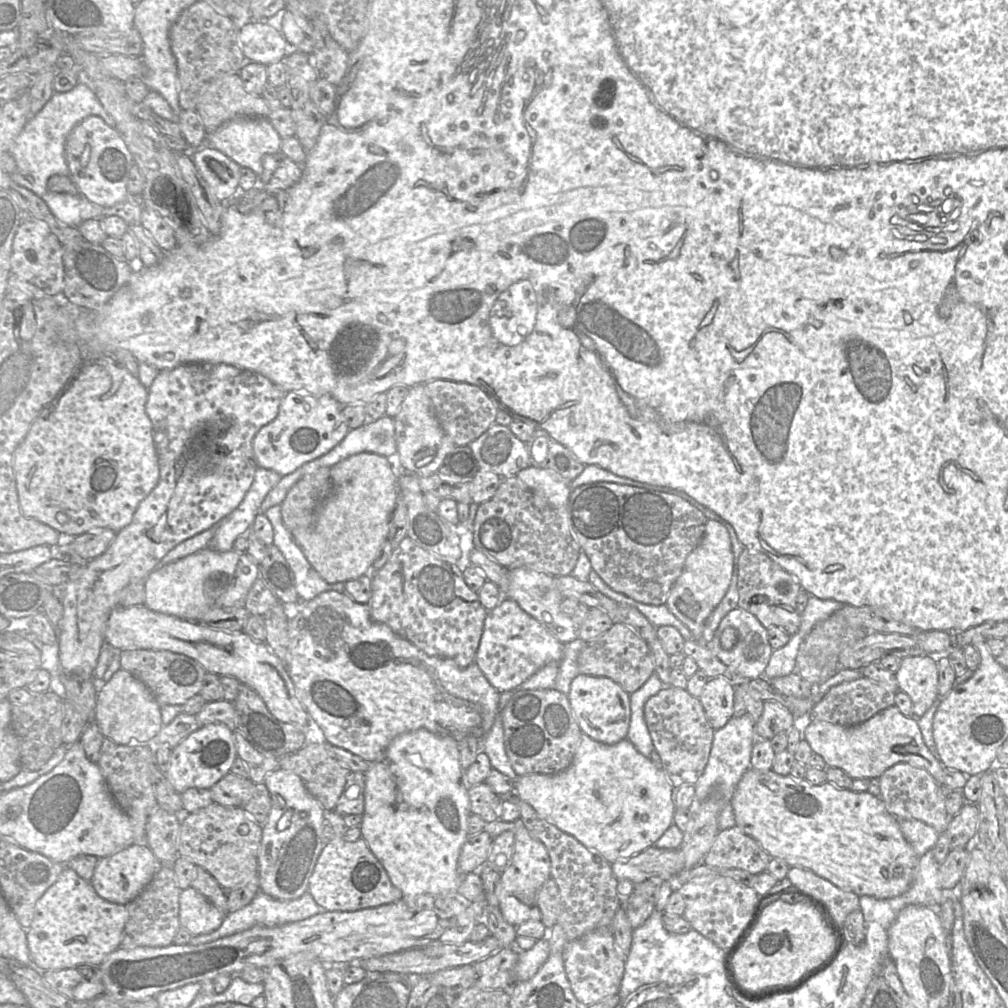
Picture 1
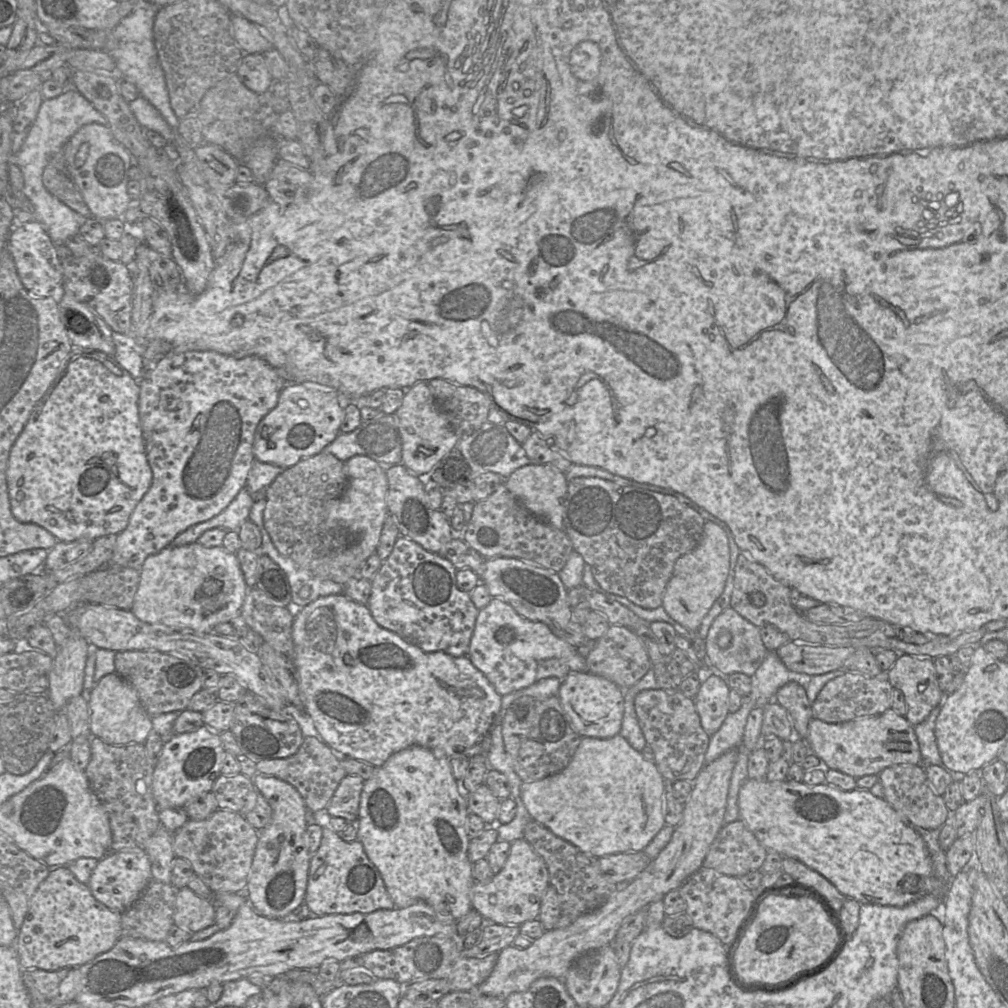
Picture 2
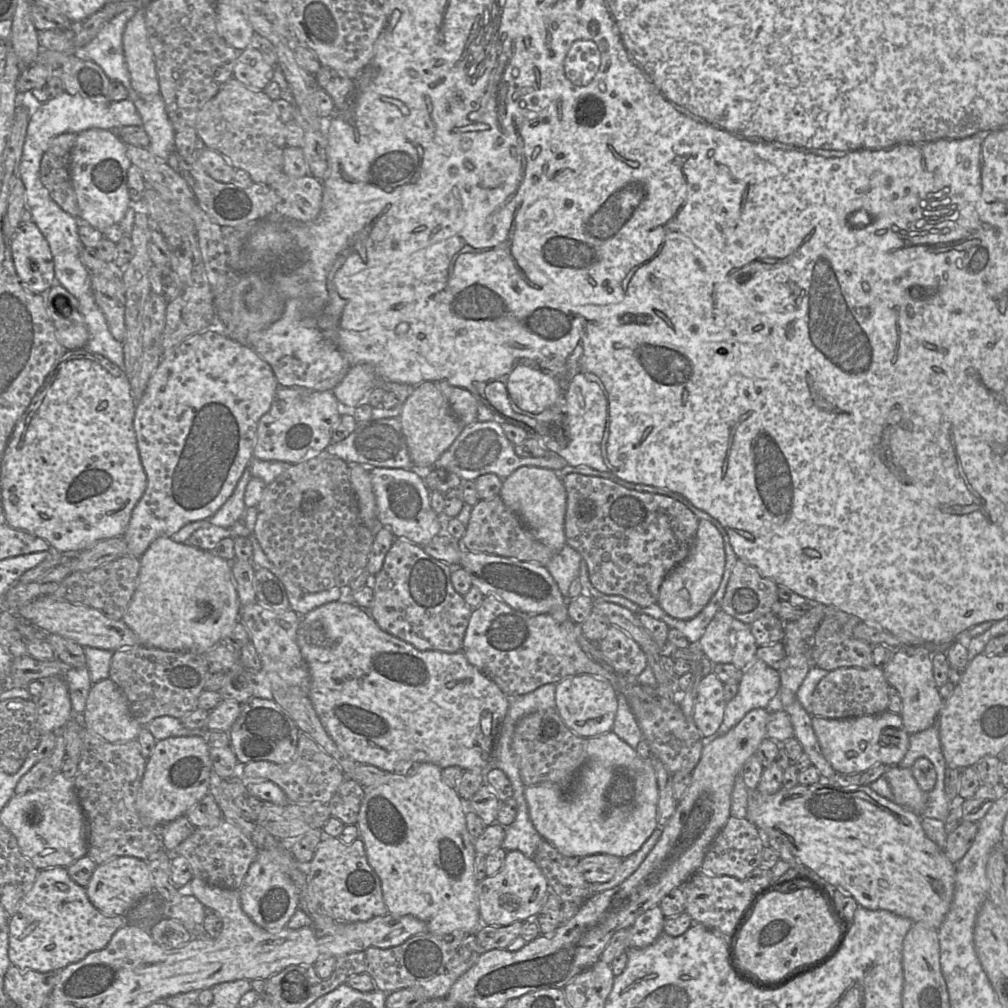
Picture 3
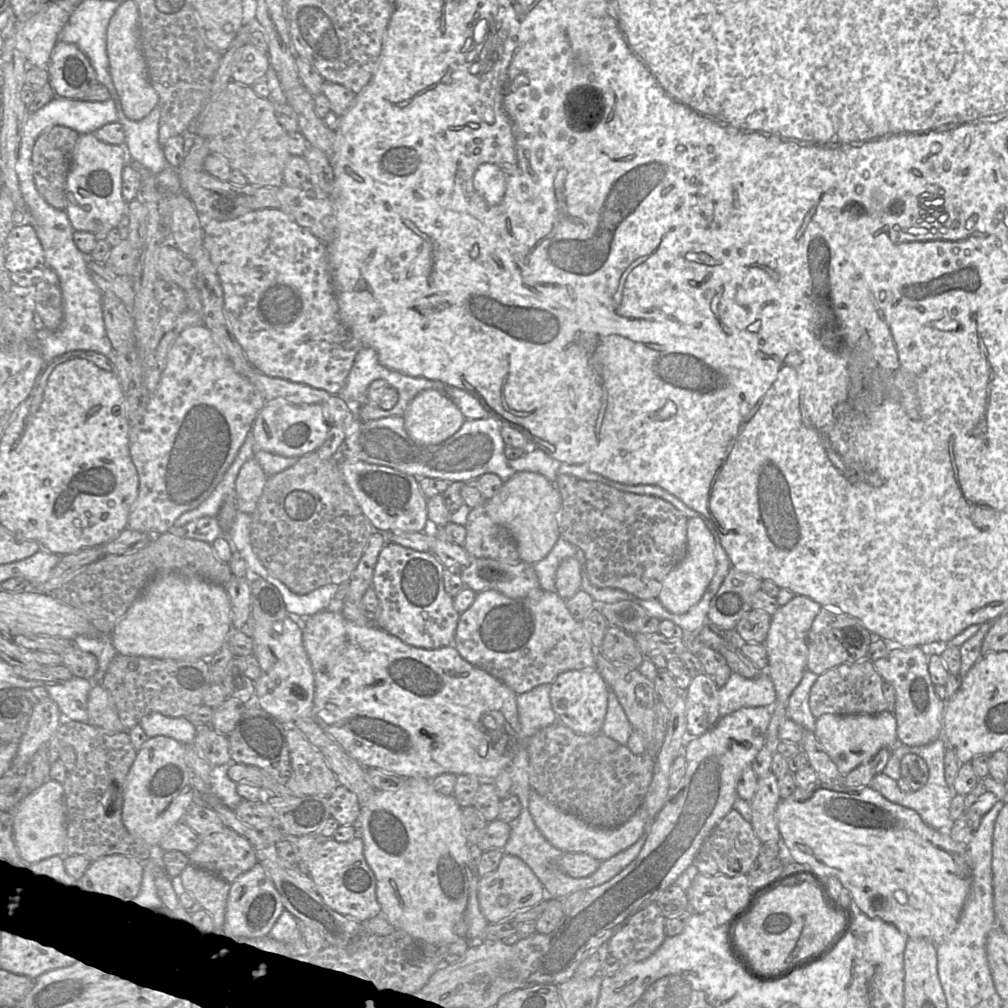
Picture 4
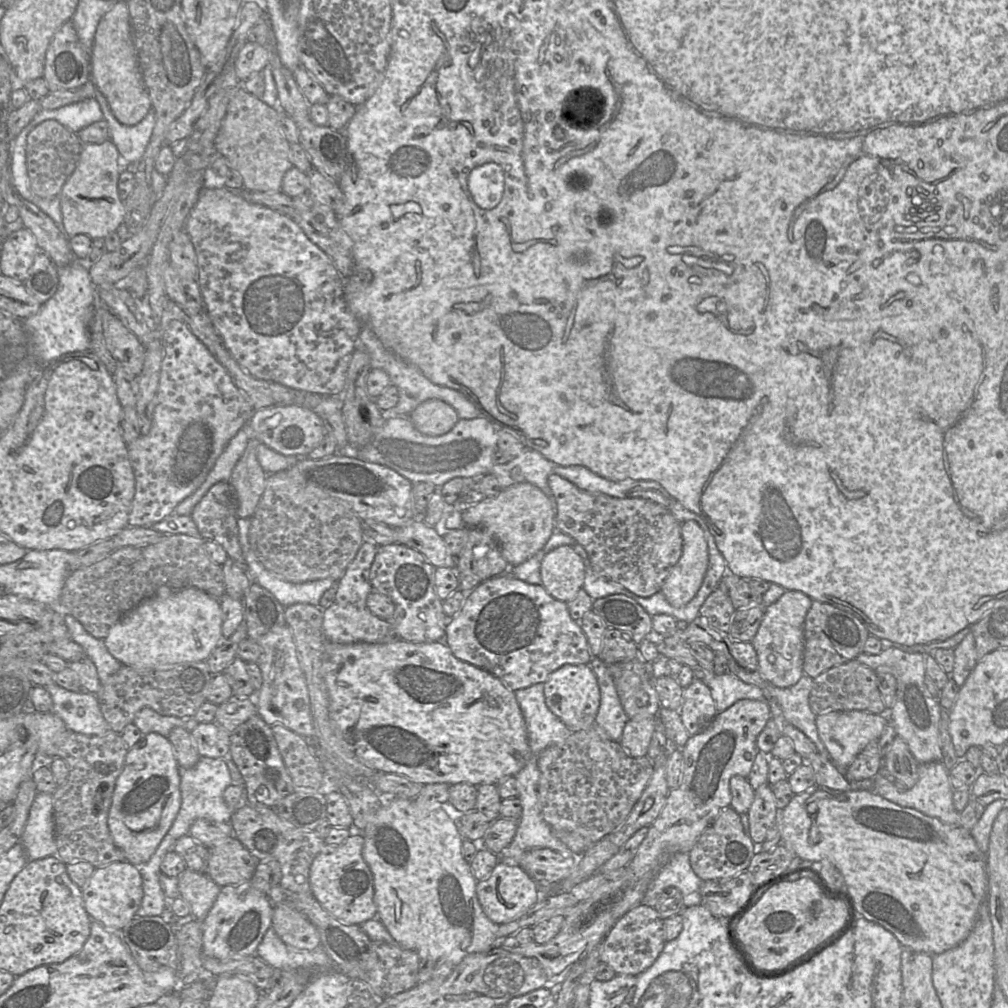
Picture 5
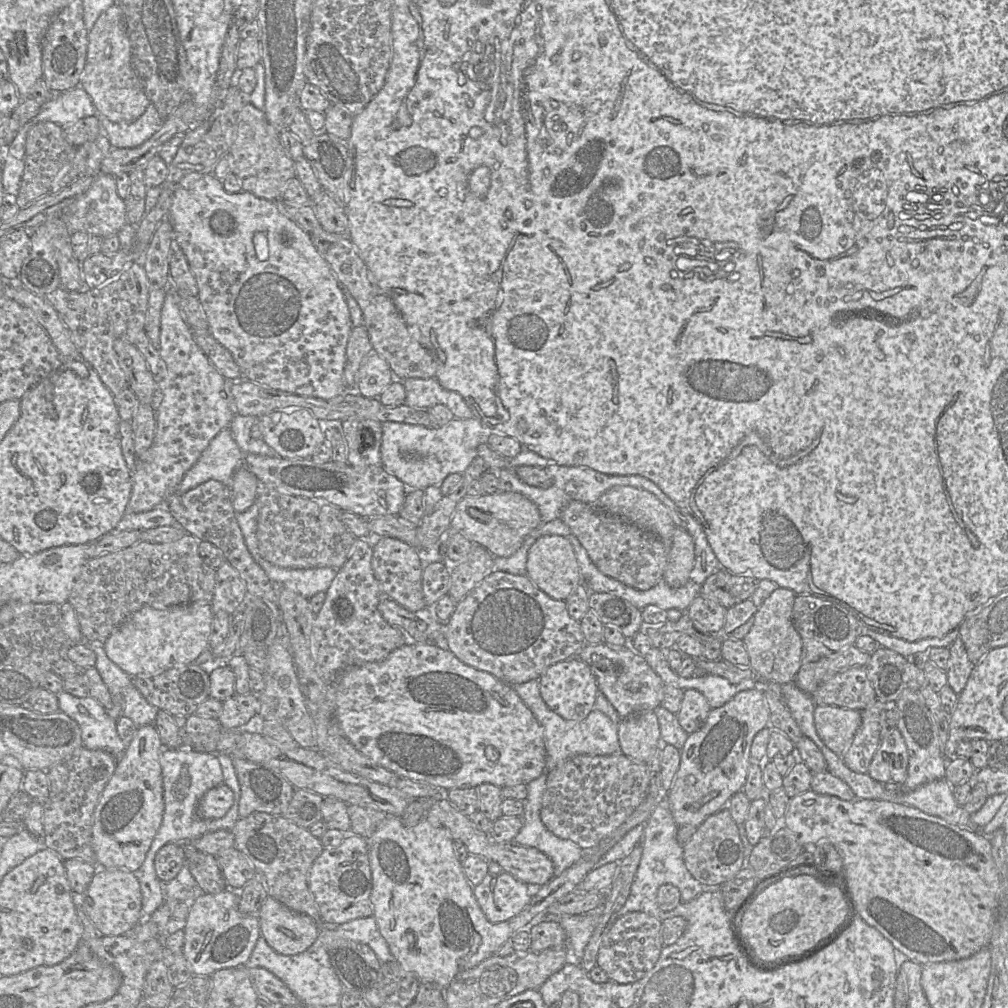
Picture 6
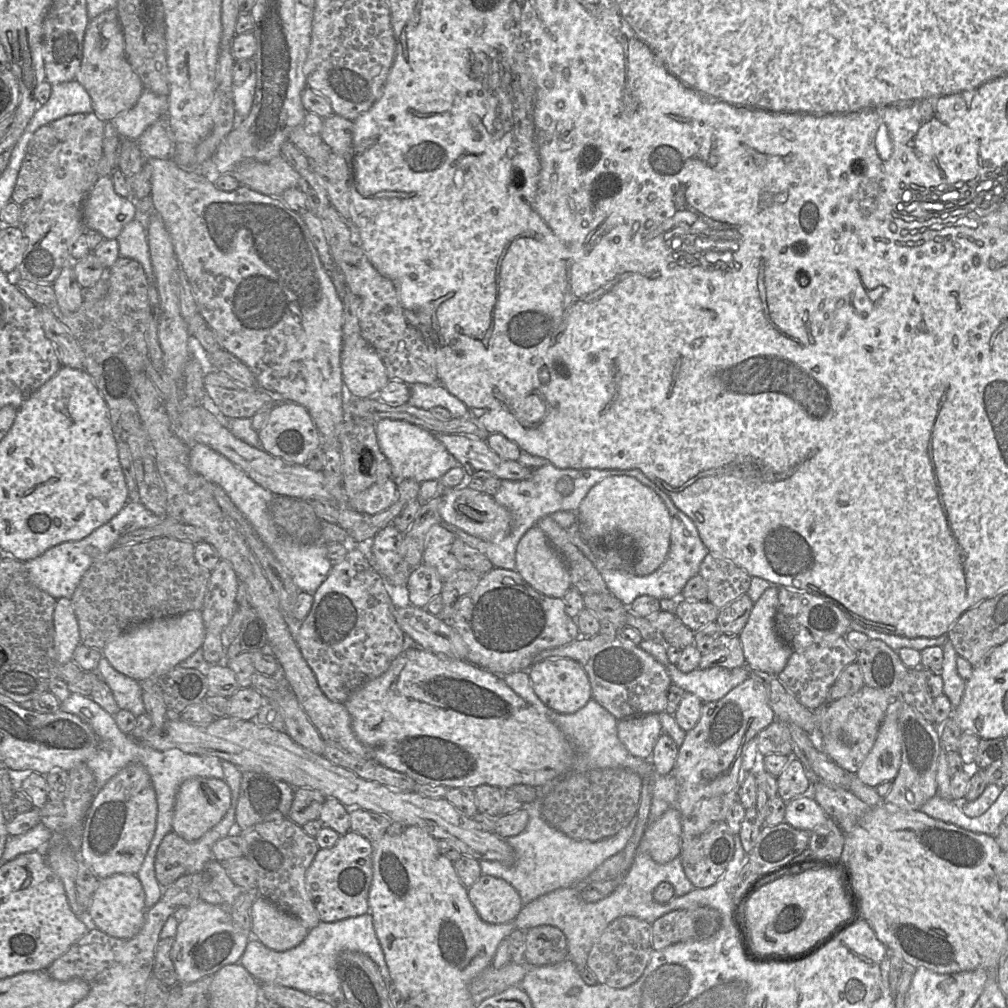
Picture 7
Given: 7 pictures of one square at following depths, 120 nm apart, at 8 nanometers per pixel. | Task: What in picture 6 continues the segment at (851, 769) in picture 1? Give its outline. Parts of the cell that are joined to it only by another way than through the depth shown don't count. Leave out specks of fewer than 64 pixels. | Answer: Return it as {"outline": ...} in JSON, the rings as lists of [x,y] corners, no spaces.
{"outline":[[[816,705],[814,723],[825,745],[842,758],[861,725],[861,713],[836,706]]]}

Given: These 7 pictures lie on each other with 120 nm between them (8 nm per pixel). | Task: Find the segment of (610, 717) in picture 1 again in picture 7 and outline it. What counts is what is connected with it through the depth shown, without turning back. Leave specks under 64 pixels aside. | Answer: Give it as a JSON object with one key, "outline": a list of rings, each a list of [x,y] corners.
{"outline":[[[571,658],[544,659],[536,661],[527,671],[535,694],[552,710],[562,714],[572,714],[592,699],[588,675],[576,660]]]}

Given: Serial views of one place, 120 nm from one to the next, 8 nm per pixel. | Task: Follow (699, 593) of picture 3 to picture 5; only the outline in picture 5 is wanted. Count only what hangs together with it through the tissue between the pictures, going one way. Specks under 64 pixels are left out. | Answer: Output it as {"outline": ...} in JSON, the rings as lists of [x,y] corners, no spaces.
{"outline":[[[688,520],[681,524],[682,554],[661,592],[674,607],[685,606],[698,592],[708,567],[708,547],[699,525]]]}

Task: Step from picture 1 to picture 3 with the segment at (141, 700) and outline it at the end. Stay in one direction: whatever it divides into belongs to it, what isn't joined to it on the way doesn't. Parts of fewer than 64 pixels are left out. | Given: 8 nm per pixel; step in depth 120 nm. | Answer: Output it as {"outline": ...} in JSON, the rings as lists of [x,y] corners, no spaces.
{"outline":[[[106,678],[90,688],[83,711],[83,727],[113,743],[135,740],[143,726],[132,716],[120,688]]]}

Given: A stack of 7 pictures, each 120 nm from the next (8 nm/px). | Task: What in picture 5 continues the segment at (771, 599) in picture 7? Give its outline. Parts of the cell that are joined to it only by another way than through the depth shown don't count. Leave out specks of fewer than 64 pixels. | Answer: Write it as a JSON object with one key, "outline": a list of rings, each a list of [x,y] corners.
{"outline":[[[789,589],[776,602],[764,607],[763,619],[751,643],[757,653],[758,672],[776,687],[791,687],[804,674],[804,622],[812,601],[806,593]]]}

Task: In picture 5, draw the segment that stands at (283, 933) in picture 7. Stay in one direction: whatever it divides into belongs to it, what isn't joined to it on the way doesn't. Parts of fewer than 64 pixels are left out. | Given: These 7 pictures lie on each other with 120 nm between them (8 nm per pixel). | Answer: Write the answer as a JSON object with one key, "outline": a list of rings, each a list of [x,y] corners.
{"outline":[[[274,905],[271,928],[286,945],[291,947],[313,950],[321,945],[315,926],[303,915],[285,905]]]}

